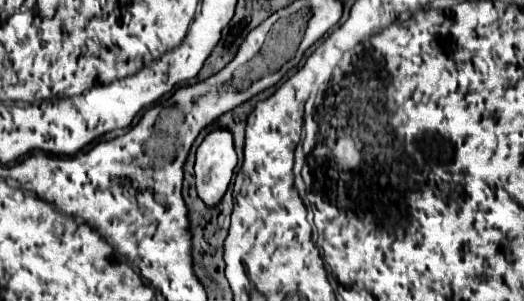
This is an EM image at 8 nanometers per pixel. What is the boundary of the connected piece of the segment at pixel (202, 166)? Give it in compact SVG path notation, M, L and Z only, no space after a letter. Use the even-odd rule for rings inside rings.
M214 129L198 147L194 165L196 193L208 207L216 207L222 201L236 163L238 159L228 129Z

